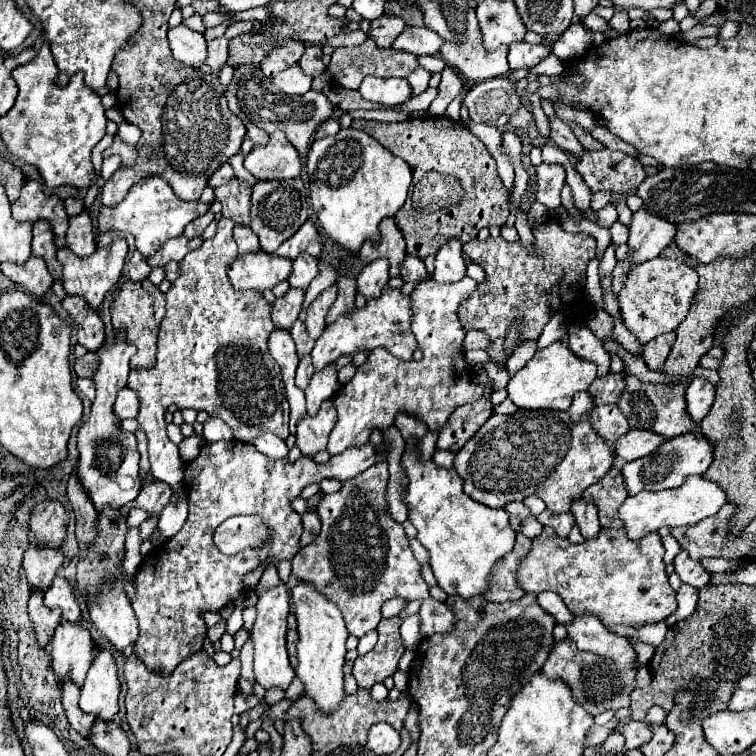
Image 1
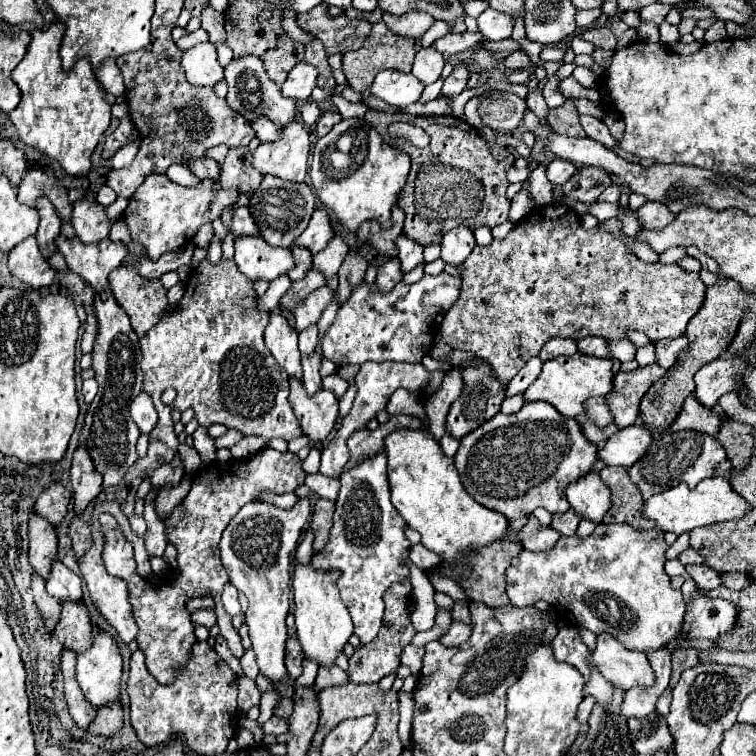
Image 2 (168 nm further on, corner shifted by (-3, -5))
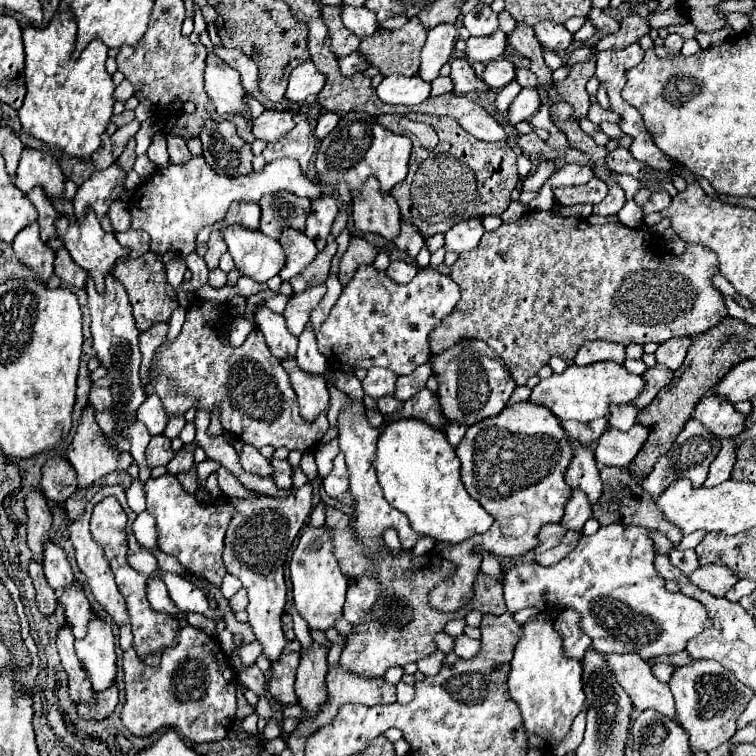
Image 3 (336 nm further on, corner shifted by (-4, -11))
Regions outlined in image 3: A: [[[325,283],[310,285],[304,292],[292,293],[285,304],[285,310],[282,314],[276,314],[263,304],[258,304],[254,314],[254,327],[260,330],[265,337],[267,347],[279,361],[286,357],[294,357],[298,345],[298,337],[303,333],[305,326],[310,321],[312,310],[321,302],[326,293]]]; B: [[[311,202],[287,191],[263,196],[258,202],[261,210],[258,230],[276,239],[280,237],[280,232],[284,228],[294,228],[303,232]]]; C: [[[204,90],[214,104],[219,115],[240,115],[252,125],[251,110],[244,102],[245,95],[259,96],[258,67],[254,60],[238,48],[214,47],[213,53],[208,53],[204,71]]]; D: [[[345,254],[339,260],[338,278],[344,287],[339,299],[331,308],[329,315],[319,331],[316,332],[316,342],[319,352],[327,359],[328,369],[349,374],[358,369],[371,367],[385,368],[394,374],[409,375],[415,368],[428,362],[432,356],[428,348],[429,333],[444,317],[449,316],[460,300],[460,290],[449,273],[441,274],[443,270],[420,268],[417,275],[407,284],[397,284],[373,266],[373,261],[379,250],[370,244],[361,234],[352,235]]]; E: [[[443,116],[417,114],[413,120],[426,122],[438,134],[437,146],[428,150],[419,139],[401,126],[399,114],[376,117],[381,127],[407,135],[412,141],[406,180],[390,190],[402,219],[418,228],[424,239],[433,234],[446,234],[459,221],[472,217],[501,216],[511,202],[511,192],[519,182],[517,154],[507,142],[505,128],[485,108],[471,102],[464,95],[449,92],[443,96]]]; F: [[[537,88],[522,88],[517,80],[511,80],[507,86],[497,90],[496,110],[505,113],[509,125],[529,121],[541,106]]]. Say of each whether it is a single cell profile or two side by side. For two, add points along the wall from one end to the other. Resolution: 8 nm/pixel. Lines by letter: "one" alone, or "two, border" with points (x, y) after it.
A: two, border (282, 313), (286, 327), (297, 337)
B: one
C: two, border (213, 53), (239, 74), (240, 84), (246, 93)
D: two, border (372, 263), (362, 263), (344, 287)
E: two, border (443, 116), (453, 117), (466, 131), (478, 139), (486, 141), (504, 139), (506, 141)
F: two, border (522, 88), (512, 100), (505, 113)

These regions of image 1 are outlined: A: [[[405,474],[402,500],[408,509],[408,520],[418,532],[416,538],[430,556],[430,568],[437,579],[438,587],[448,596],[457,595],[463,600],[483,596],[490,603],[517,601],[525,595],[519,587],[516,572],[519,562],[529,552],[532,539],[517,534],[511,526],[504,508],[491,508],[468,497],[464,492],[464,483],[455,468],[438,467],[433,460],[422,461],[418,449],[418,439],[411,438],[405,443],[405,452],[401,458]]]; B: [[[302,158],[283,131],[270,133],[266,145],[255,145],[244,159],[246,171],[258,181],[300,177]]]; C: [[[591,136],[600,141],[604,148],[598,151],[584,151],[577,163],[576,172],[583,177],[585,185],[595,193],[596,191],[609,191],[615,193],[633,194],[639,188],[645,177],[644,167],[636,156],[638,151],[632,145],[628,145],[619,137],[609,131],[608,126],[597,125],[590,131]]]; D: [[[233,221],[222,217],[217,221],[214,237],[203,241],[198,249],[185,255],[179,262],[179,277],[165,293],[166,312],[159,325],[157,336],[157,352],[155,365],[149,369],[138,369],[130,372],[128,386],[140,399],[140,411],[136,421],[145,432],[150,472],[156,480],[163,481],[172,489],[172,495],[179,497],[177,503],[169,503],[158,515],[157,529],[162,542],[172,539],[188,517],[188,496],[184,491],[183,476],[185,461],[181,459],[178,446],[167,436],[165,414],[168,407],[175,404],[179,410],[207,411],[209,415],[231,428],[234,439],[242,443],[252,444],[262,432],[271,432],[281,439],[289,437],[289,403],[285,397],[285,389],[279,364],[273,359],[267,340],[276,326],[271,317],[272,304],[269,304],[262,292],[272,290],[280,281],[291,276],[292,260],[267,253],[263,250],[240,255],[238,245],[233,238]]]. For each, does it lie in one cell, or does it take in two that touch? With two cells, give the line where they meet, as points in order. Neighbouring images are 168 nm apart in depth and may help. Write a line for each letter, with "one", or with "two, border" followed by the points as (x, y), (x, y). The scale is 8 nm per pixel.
A: two, border (517, 534), (510, 550), (494, 563), (487, 588), (481, 595)
B: one
C: two, border (604, 148), (620, 150), (635, 156)
D: two, border (239, 255), (229, 264), (227, 270), (230, 283), (238, 289), (254, 289), (261, 292)

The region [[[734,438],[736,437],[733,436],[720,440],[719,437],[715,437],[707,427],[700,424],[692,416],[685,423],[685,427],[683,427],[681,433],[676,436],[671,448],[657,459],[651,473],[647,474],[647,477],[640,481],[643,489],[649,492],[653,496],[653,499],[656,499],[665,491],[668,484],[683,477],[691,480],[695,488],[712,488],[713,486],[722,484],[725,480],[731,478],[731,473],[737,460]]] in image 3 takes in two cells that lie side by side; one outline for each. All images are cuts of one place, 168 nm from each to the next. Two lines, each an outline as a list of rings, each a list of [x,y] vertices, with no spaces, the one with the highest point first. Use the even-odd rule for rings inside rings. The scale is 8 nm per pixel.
[[[692,416],[685,423],[681,433],[676,436],[671,448],[657,459],[651,473],[647,474],[647,477],[640,481],[643,489],[649,492],[653,499],[656,499],[665,491],[668,484],[683,477],[691,480],[693,487],[703,487],[703,483],[708,476],[707,474],[709,474],[709,465],[717,458],[717,454],[721,450],[721,441],[719,437],[715,437],[707,427],[700,424]]]
[[[736,437],[724,438],[721,441],[721,450],[719,450],[717,458],[709,465],[709,474],[707,474],[708,476],[703,483],[703,487],[712,488],[731,478],[731,473],[737,460],[734,438]]]

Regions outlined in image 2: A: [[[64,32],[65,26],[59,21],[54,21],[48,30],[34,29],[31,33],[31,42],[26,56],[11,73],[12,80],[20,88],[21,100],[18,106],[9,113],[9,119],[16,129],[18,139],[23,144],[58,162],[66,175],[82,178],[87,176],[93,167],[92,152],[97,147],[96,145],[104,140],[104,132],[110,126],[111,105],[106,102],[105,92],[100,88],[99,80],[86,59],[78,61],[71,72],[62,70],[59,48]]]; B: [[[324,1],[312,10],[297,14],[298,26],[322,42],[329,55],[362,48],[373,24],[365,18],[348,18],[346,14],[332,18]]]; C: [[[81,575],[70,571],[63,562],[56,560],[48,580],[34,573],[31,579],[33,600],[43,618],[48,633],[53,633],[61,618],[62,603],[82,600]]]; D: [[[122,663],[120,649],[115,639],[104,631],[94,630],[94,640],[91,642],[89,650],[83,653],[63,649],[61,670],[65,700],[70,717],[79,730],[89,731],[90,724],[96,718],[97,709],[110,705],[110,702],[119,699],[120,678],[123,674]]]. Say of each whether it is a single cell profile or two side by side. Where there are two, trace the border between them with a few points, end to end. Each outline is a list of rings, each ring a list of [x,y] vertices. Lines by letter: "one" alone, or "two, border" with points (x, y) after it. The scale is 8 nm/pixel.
A: one
B: one
C: two, border (45, 581), (45, 589), (61, 603)
D: two, border (77, 653), (75, 665), (77, 684), (82, 696), (96, 709)

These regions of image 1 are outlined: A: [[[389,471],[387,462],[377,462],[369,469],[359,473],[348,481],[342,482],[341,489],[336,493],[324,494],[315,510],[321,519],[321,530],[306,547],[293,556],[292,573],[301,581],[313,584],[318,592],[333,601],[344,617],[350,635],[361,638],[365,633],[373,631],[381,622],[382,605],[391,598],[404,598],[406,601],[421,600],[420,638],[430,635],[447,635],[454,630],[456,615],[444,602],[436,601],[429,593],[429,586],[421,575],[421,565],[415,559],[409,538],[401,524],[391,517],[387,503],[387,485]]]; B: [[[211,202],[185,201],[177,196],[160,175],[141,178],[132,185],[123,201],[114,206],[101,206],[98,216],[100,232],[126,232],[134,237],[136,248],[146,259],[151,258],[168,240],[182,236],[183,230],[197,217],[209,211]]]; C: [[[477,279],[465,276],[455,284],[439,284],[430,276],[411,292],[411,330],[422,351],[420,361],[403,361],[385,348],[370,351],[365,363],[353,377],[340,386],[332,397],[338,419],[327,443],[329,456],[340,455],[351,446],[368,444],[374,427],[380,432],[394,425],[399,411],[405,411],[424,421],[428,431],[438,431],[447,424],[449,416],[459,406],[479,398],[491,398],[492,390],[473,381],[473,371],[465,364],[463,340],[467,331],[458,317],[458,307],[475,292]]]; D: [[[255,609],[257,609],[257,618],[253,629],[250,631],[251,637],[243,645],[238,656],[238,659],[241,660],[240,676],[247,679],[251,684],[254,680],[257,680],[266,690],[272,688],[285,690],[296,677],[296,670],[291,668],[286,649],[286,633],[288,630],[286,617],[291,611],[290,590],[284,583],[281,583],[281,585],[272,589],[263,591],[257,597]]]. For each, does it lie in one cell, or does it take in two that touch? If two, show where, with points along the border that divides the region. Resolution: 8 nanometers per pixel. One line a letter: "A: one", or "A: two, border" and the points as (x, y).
A: one
B: one
C: one
D: two, border (250, 637), (253, 650), (253, 675), (255, 679)

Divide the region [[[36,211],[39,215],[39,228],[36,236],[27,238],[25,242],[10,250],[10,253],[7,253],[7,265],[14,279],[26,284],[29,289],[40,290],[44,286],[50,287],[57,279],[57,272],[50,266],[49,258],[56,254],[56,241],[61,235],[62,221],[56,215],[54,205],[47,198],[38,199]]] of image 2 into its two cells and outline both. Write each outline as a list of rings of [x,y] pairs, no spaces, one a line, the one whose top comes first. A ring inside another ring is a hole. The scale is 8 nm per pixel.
[[[39,198],[36,205],[36,211],[39,215],[39,228],[36,234],[37,246],[42,254],[42,257],[49,260],[56,254],[57,238],[60,237],[61,224],[59,216],[56,215],[54,205],[47,198]]]
[[[36,237],[27,238],[10,250],[7,253],[7,265],[14,279],[26,284],[29,289],[50,287],[57,279],[57,272],[50,266],[49,260],[42,257]]]

